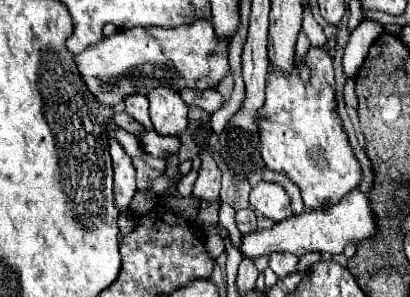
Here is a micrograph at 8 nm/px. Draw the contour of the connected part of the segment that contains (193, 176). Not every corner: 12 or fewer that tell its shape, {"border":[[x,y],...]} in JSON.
{"border":[[191,170],[178,183],[183,197],[190,197],[198,172]]}

